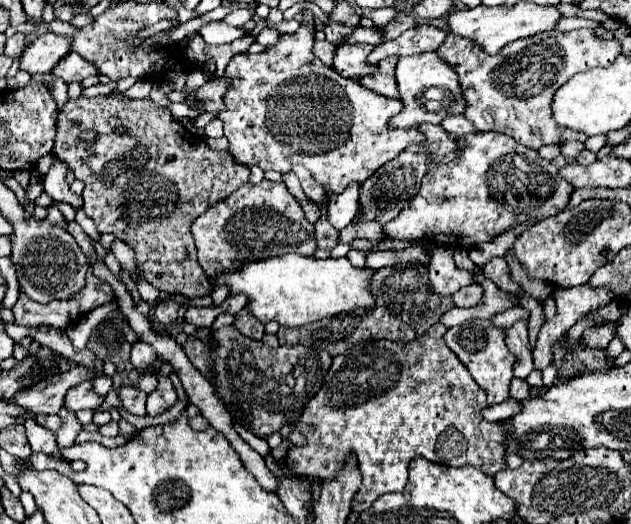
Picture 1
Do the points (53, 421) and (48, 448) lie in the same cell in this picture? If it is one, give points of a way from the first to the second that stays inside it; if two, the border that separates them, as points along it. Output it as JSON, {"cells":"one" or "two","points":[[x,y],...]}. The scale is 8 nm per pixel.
{"cells":"two","points":[[35,420],[35,422],[37,422],[39,426],[47,428],[47,430],[50,430],[51,432],[55,433]]}

